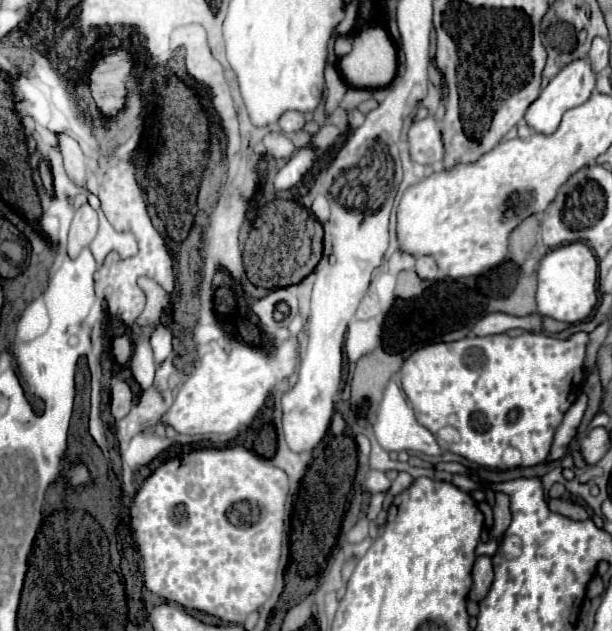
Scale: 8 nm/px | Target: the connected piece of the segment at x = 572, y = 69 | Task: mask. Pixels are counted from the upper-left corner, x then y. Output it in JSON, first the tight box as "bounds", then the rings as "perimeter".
{"bounds":[526,59,596,135],"perimeter":[[[578,59],[570,65],[566,65],[550,83],[546,89],[542,89],[540,97],[530,105],[530,109],[526,111],[526,123],[532,131],[536,133],[542,133],[542,135],[550,135],[552,131],[558,129],[560,125],[560,119],[562,115],[572,109],[572,107],[578,107],[582,105],[594,91],[594,85],[596,85],[596,75],[592,73],[592,67],[584,61],[584,59]]]}

